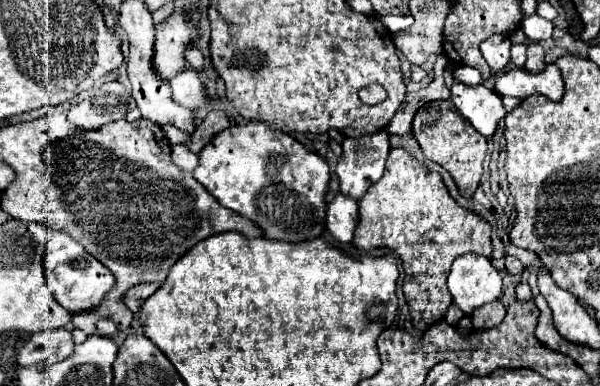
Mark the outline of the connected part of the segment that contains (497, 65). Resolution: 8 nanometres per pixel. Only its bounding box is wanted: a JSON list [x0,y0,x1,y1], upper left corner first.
[481,34,511,72]

